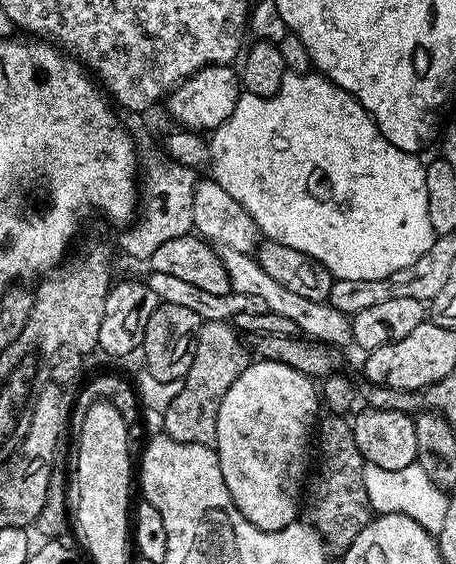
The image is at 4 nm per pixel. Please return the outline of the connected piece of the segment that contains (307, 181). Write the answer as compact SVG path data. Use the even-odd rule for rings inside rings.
M288 73L284 81L280 81L280 89L272 97L256 97L255 95L239 94L236 109L224 125L220 125L209 136L210 161L209 174L244 209L248 209L248 217L256 221L259 232L269 242L288 245L288 249L296 249L300 254L314 260L323 272L329 273L335 279L344 281L376 281L380 277L388 277L396 273L396 269L404 269L412 265L416 257L424 257L428 249L432 249L436 238L432 229L432 221L428 221L428 189L424 185L426 169L417 154L396 149L380 133L380 129L371 119L370 114L360 106L344 89L340 89L325 75L317 73Z

